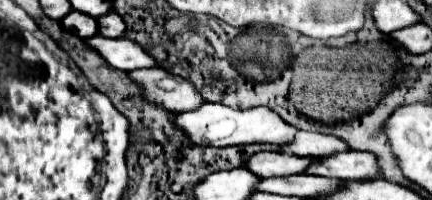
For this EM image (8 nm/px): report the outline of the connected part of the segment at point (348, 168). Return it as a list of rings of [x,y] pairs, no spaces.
[[[343,151],[343,153],[323,155],[317,159],[319,165],[311,165],[311,169],[307,169],[307,175],[319,175],[341,181],[365,181],[381,177],[377,159],[371,153]]]

